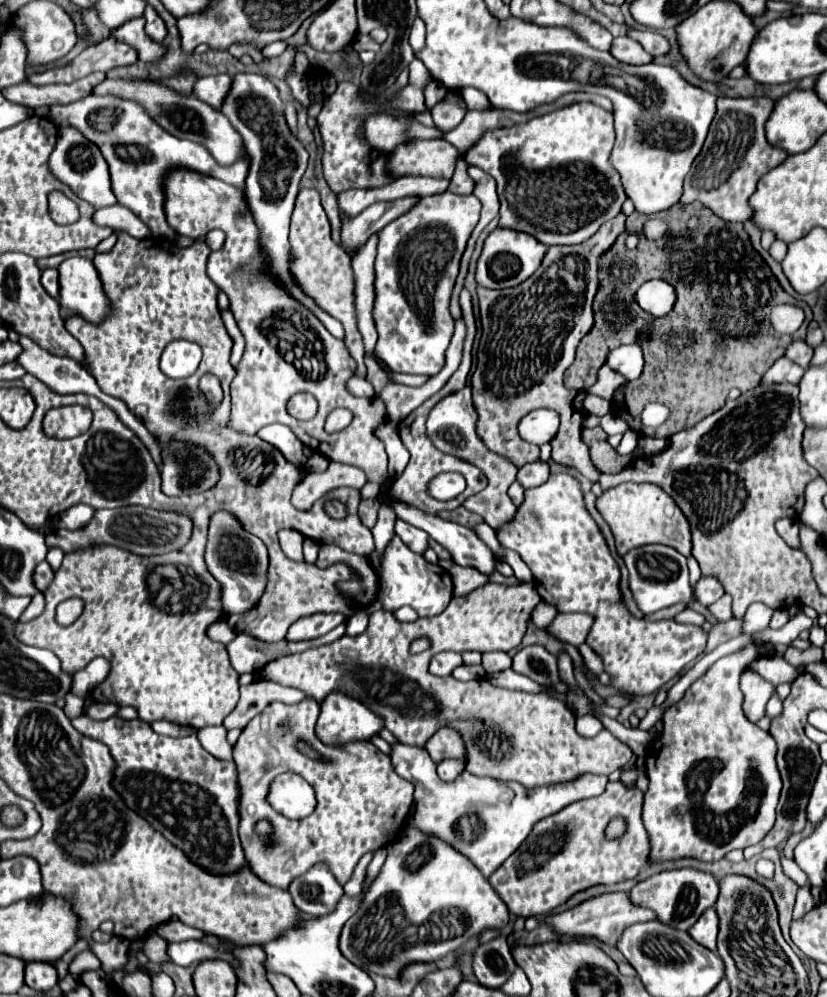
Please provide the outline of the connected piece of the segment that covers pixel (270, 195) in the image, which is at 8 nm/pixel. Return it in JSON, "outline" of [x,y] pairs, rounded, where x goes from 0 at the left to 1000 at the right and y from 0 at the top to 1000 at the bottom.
{"outline":[[[287,74],[282,88],[270,104],[270,114],[279,120],[284,130],[294,136],[301,154],[301,173],[296,181],[299,203],[308,215],[308,223],[316,231],[316,245],[328,261],[340,261],[340,269],[328,267],[328,273],[345,281],[352,277],[352,247],[349,247],[349,221],[362,195],[362,181],[371,169],[371,150],[359,136],[347,128],[342,114],[342,100],[335,86],[316,74]]]}

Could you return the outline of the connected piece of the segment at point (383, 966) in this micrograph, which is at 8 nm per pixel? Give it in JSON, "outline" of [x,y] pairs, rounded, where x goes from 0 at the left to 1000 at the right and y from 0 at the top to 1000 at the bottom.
{"outline":[[[495,830],[468,849],[468,863],[441,897],[437,911],[415,929],[410,951],[415,959],[429,969],[480,981],[485,971],[495,965],[531,963],[538,957],[557,951],[574,937],[596,933],[596,929],[608,933],[613,925],[615,913],[611,905],[594,891],[589,881],[584,881],[584,877],[570,867],[570,863],[565,863],[557,855],[550,855],[550,851],[543,851],[543,847],[536,847],[536,843],[516,839],[504,830]]]}

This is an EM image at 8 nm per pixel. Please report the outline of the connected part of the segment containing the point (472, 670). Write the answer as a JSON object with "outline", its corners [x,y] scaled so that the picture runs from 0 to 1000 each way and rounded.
{"outline":[[[557,666],[555,670],[548,672],[545,678],[553,680],[553,682],[572,682],[572,680],[584,680],[586,674],[584,674],[582,668],[562,668],[562,666]]]}

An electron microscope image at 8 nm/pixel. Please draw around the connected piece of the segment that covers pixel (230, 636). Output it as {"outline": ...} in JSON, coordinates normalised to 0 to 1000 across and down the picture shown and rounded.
{"outline":[[[266,621],[253,629],[250,636],[258,643],[273,647],[284,640],[285,634],[277,629],[274,624],[268,624],[268,621]]]}

